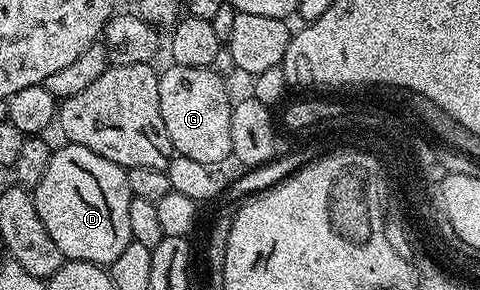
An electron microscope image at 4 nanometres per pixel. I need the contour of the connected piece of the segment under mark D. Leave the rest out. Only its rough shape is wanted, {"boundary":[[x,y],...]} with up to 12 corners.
{"boundary":[[63,143],[33,190],[69,261],[131,239],[127,169]]}

